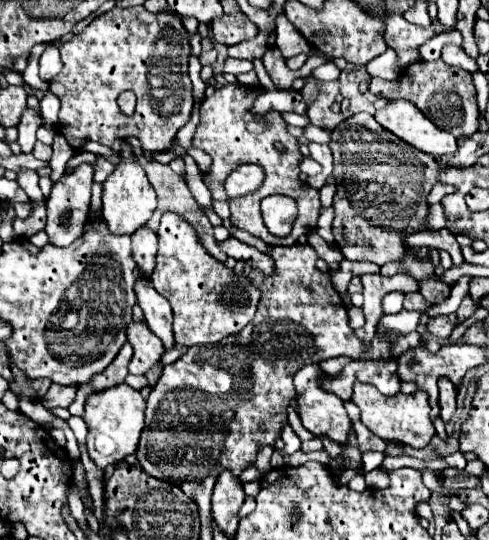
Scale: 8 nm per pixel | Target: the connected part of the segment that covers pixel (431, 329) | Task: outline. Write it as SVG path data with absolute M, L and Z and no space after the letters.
M451 313L451 315L437 315L437 317L429 319L427 333L435 335L439 339L447 339L453 333L453 329L455 329L457 323L459 323L459 319L457 319L455 313Z

